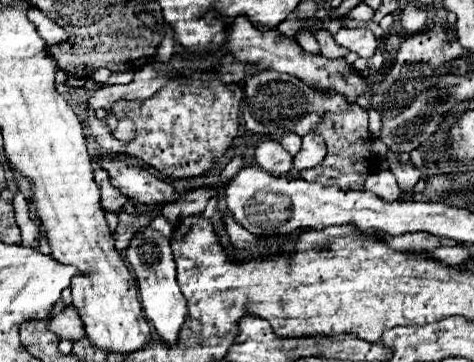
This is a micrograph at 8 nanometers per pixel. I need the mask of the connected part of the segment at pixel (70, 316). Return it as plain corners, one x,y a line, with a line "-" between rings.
67,307
59,315
55,315
49,321
49,331
55,333
59,339
69,339
71,343
77,343
85,337
83,323
79,321
79,315
75,313
73,307

